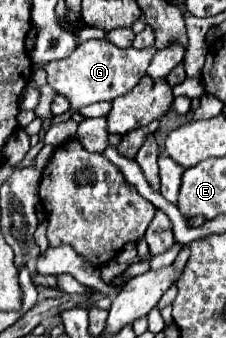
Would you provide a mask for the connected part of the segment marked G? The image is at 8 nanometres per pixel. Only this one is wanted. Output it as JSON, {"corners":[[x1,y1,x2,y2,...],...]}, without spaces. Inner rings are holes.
{"corners":[[85,40,77,44,71,56,45,64,47,84,55,92,63,94,71,102,73,110,79,110,83,106,89,106,101,100,111,102,117,96,123,96,125,92,129,92,145,76,147,66,153,58,153,52,155,48,145,48,145,50,125,48,123,50,123,48,113,46,109,40]]}

